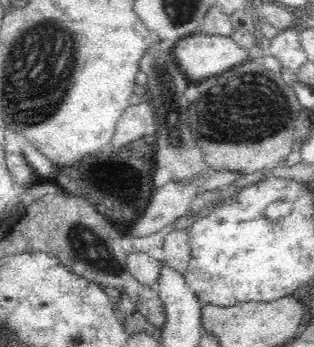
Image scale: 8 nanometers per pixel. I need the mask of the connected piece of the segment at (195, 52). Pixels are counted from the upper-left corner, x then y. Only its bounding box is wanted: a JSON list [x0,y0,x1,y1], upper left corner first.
[172,34,250,83]

